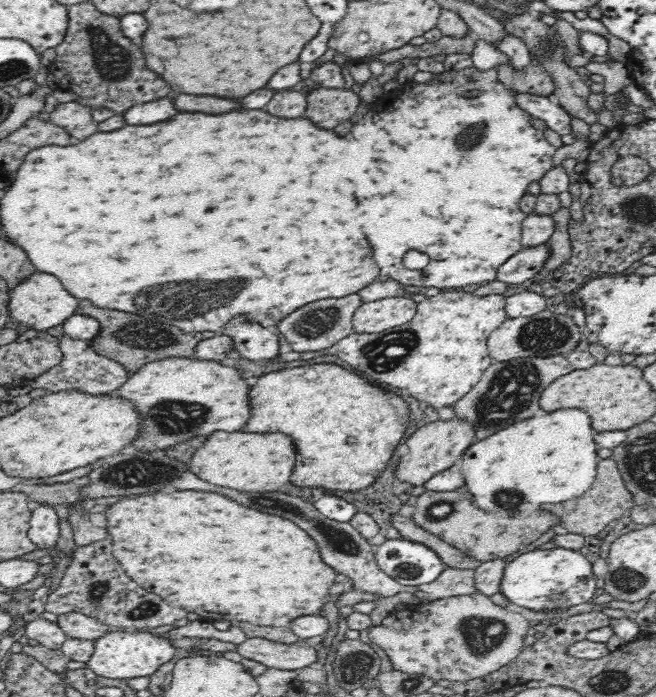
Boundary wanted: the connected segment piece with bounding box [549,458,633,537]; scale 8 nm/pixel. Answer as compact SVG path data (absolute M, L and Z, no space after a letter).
M608 458L600 460L595 481L582 496L574 498L572 502L560 502L552 506L549 513L555 522L566 529L568 533L578 534L582 537L596 536L612 522L618 520L626 512L633 508L633 496L625 487L618 471L616 462Z

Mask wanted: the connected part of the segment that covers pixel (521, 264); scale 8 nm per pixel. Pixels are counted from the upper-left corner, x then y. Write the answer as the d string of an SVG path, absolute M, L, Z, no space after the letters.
M545 244L523 248L516 256L512 256L500 266L495 280L504 284L522 284L538 275L547 256L548 249Z

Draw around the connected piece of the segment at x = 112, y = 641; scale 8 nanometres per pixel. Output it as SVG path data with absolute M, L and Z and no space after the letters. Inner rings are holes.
M133 630L125 633L114 631L95 640L94 652L85 666L96 677L128 681L152 676L160 666L168 664L174 658L174 652L176 649L168 643L168 639L160 639L153 634Z

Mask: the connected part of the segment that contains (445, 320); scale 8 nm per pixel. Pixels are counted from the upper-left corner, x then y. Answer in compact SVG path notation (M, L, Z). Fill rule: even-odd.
M471 289L446 290L419 302L414 318L406 324L394 327L387 334L352 332L341 338L334 346L326 350L322 349L322 352L294 352L291 350L278 354L275 359L278 362L292 362L309 360L324 354L335 354L338 358L348 362L355 370L366 374L368 378L378 380L392 388L408 390L418 403L424 402L428 407L438 411L445 407L454 407L457 401L460 401L474 388L474 384L480 380L480 374L492 364L494 360L488 356L487 338L507 318L503 295L490 294L490 296L478 298L471 294Z

